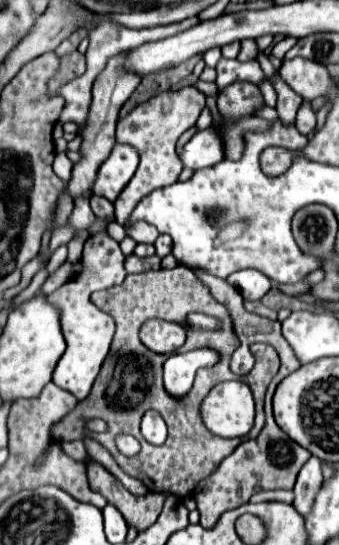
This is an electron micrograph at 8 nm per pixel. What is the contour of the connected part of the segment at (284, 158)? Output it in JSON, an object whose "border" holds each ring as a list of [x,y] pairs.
{"border":[[[268,147],[262,157],[260,157],[260,167],[266,175],[280,175],[280,173],[286,173],[288,167],[290,167],[290,159],[292,159],[292,153],[288,149],[282,149],[282,147]]]}

